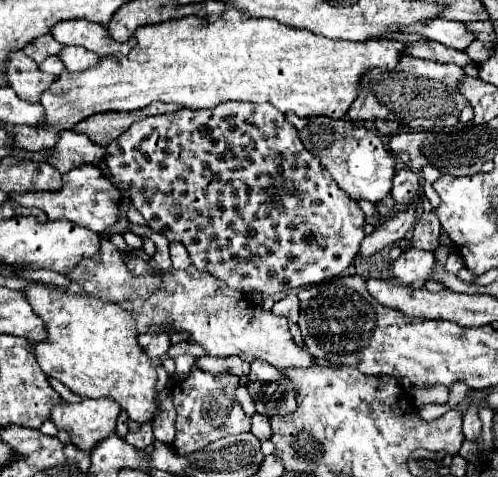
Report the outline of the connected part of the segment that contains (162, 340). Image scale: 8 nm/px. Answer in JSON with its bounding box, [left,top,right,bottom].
[138,326,170,358]

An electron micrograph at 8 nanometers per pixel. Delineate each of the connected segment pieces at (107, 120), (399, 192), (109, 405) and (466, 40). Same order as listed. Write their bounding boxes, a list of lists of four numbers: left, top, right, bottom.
[[74,104,178,146],[392,168,420,204],[50,398,120,452],[398,18,474,50]]

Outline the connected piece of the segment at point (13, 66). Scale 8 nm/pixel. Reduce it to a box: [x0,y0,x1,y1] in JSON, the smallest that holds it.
[6,50,56,102]

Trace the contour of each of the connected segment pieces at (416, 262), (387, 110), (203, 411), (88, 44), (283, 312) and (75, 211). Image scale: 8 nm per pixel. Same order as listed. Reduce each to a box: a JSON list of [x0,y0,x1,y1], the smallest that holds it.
[[390,248,436,284],[348,56,466,130],[172,366,250,456],[52,20,114,56],[272,292,298,322],[10,164,120,234]]

